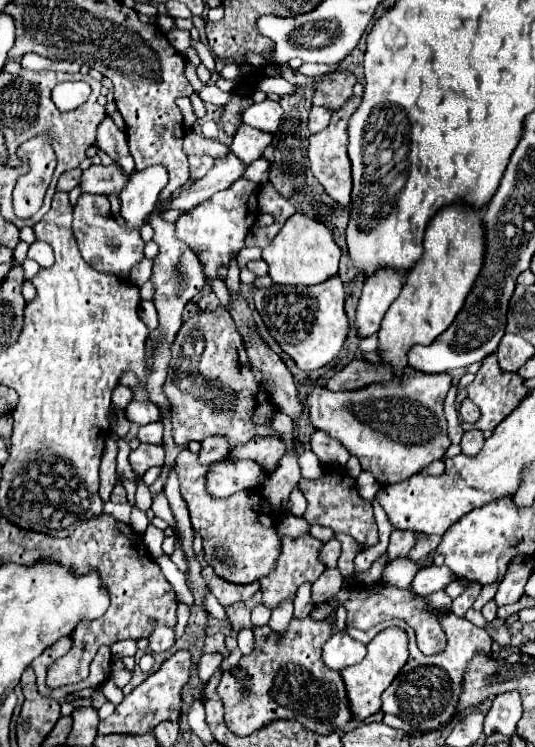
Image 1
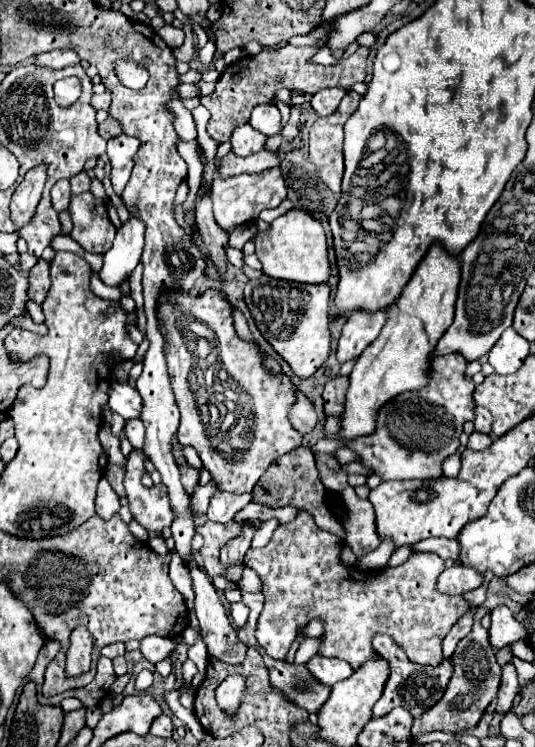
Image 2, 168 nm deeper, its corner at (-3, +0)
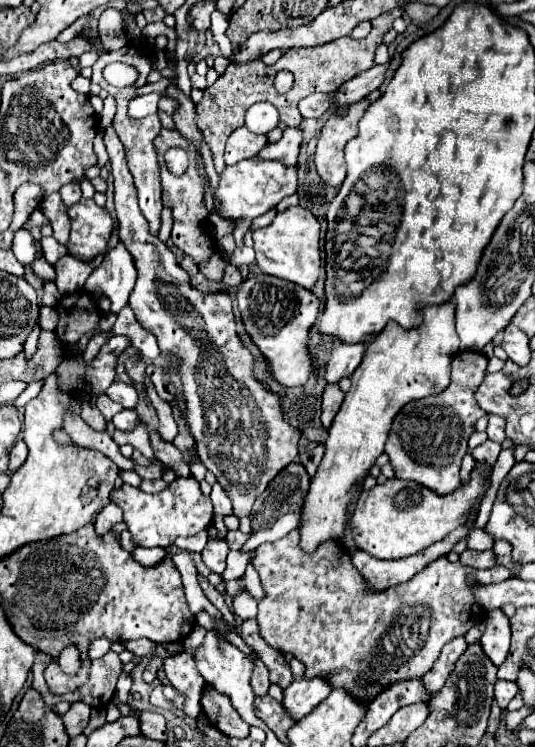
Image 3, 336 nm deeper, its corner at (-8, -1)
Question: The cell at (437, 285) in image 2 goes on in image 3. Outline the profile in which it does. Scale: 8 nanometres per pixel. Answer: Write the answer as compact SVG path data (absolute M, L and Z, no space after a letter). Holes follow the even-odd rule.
M454 303L424 305L420 313L422 323L414 329L404 329L396 321L388 321L382 333L368 343L362 363L350 377L352 387L328 429L328 439L324 441L326 453L310 483L302 509L300 545L308 551L316 549L316 543L324 539L342 539L350 497L356 485L368 475L376 457L382 455L388 429L398 409L408 401L440 393L450 385L450 361L460 345L454 331Z

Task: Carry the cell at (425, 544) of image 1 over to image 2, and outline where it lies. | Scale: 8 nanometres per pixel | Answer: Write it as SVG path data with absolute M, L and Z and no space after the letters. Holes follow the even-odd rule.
M297 512L295 520L287 524L279 524L271 542L263 548L249 548L245 554L245 566L253 568L263 584L265 608L261 612L255 638L265 648L271 658L285 658L289 646L293 644L297 632L307 626L311 620L321 620L325 624L321 638L321 646L317 656L339 658L351 664L357 670L371 658L377 658L377 652L371 646L375 634L391 636L407 654L407 658L421 666L437 666L443 660L441 640L445 634L457 624L457 620L467 612L469 604L461 596L449 596L437 592L437 578L445 570L445 562L433 552L415 552L403 566L397 568L381 568L373 572L357 570L355 566L343 566L340 552L344 545L337 534L321 530L309 512Z

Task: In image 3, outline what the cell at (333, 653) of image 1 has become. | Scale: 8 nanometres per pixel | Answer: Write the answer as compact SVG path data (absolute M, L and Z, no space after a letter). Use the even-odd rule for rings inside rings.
M316 675L312 679L302 677L300 681L292 681L290 687L284 689L284 707L294 719L302 719L320 701L324 701L332 693L332 689L332 683L322 675Z

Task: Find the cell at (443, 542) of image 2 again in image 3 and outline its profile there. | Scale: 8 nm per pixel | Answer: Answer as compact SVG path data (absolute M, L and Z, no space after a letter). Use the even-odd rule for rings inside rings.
M466 549L460 555L460 563L474 567L474 569L490 569L490 567L494 567L496 557L492 551L470 551L470 549Z

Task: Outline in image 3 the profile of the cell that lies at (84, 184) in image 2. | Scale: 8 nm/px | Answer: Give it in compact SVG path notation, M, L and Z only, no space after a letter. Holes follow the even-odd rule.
M68 183L68 185L64 185L64 189L60 189L60 195L62 195L64 205L70 207L70 205L74 205L76 201L82 199L82 189L80 189L78 183Z

